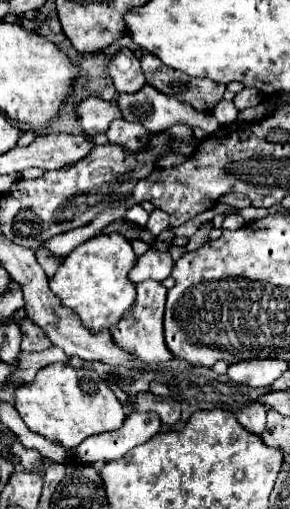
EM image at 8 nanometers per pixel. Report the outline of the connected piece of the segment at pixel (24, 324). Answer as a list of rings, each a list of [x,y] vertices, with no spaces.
[[[21,319],[19,323],[21,323],[21,329],[23,329],[23,343],[21,343],[23,353],[45,351],[45,349],[51,347],[51,341],[41,331],[41,327],[35,327],[35,323],[31,323],[29,319]]]

